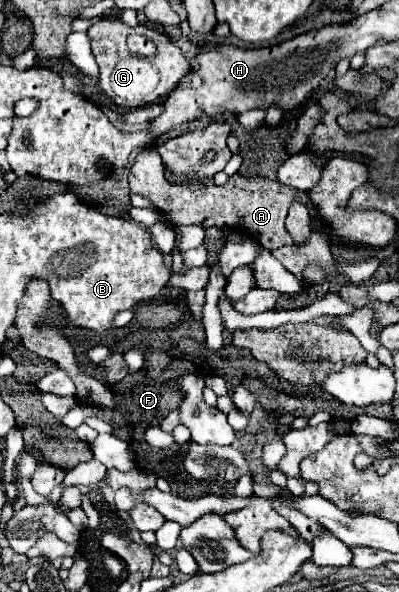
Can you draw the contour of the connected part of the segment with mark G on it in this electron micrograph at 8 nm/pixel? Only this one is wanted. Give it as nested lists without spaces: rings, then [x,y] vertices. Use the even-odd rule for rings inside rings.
[[[99,20],[95,22],[89,30],[89,38],[91,38],[91,50],[93,56],[101,68],[101,90],[113,98],[119,106],[123,108],[141,108],[145,104],[155,104],[155,102],[163,102],[165,96],[173,90],[175,84],[179,84],[179,80],[189,72],[191,64],[189,60],[181,54],[181,50],[171,42],[171,38],[155,28],[149,26],[127,26],[121,20]],[[129,34],[143,34],[147,38],[151,38],[157,46],[157,58],[139,58],[139,56],[131,56],[129,52],[117,52],[117,50],[127,50],[125,46],[125,38]]]

